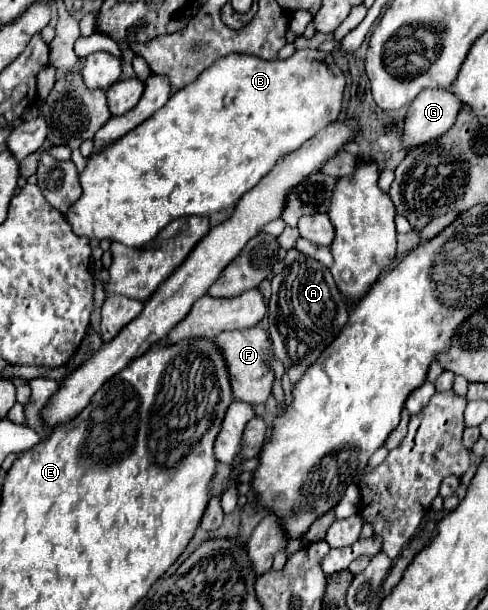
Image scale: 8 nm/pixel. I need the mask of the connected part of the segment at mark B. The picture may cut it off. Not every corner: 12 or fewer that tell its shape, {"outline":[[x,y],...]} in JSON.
{"outline":[[320,49],[228,55],[88,159],[76,235],[234,207],[340,115]]}

